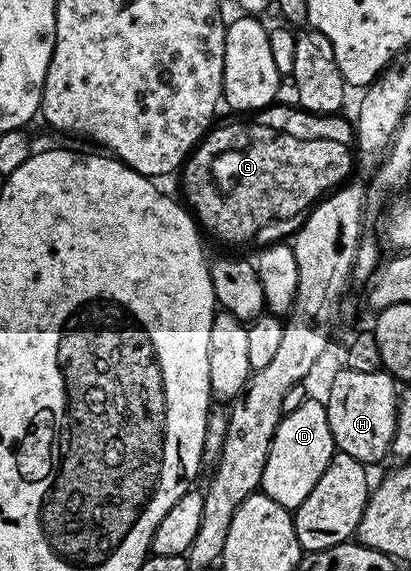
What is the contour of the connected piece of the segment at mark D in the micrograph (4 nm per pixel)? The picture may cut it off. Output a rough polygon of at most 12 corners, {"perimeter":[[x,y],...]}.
{"perimeter":[[324,402],[281,416],[260,490],[303,505],[334,450]]}

